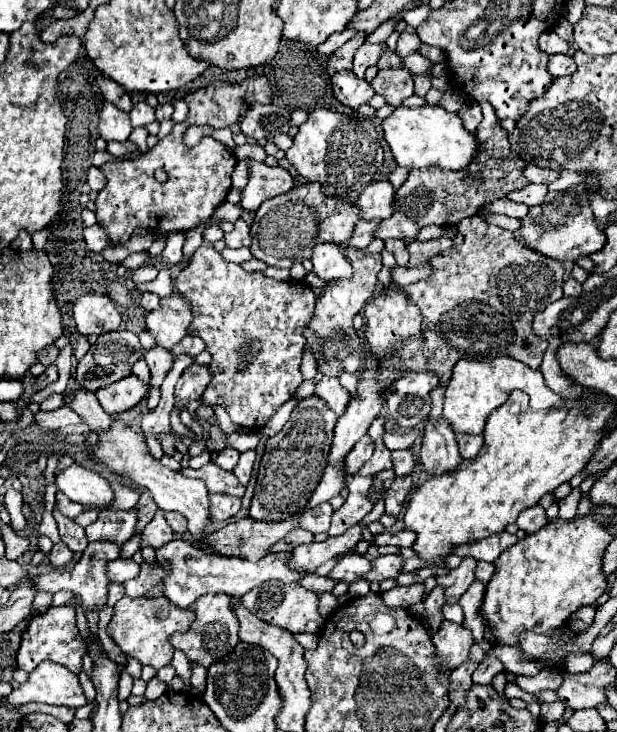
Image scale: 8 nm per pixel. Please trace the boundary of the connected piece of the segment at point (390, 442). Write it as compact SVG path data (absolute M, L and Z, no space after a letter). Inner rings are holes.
M413 430L413 432L407 435L398 435L385 432L384 444L390 451L402 450L412 446L414 441L419 437L419 431Z

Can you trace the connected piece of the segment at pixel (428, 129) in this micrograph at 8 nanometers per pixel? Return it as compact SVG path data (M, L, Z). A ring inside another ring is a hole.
M399 106L381 122L385 140L393 152L397 166L405 168L447 168L447 170L461 170L475 158L479 150L479 142L475 134L463 128L463 122L457 114L443 110L441 106L421 106L421 108L407 108Z

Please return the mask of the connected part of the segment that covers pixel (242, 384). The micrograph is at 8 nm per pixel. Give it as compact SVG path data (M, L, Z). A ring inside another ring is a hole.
M207 242L195 252L189 260L187 268L179 272L175 278L175 288L183 298L189 300L193 320L189 324L187 334L199 336L205 342L205 350L211 354L211 374L213 380L209 382L207 390L201 396L205 406L223 406L233 424L259 430L263 424L275 414L279 406L283 406L295 388L303 382L299 364L303 356L303 330L313 318L315 310L315 294L305 282L287 280L275 282L267 278L263 272L245 272L239 264L223 260L219 252Z

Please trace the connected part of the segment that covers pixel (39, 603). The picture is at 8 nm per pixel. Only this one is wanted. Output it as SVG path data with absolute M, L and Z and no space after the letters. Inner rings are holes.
M39 592L37 593L33 602L33 612L42 614L51 607L51 593Z

